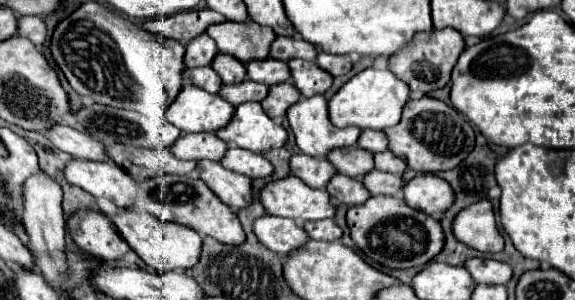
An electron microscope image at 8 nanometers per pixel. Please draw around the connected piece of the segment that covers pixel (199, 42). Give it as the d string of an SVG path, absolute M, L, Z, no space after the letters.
M204 33L202 37L196 37L190 45L186 45L186 57L184 57L186 67L188 65L190 67L206 67L214 61L216 53L218 53L216 43Z

